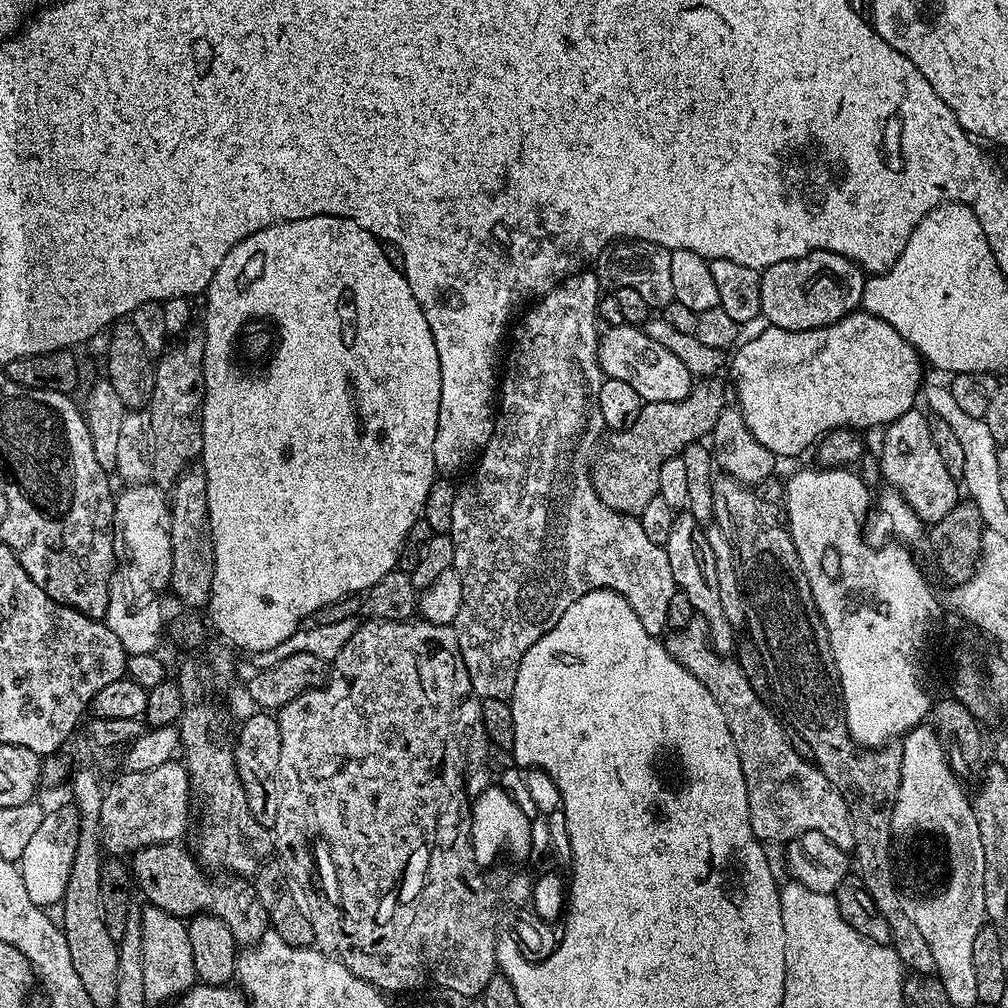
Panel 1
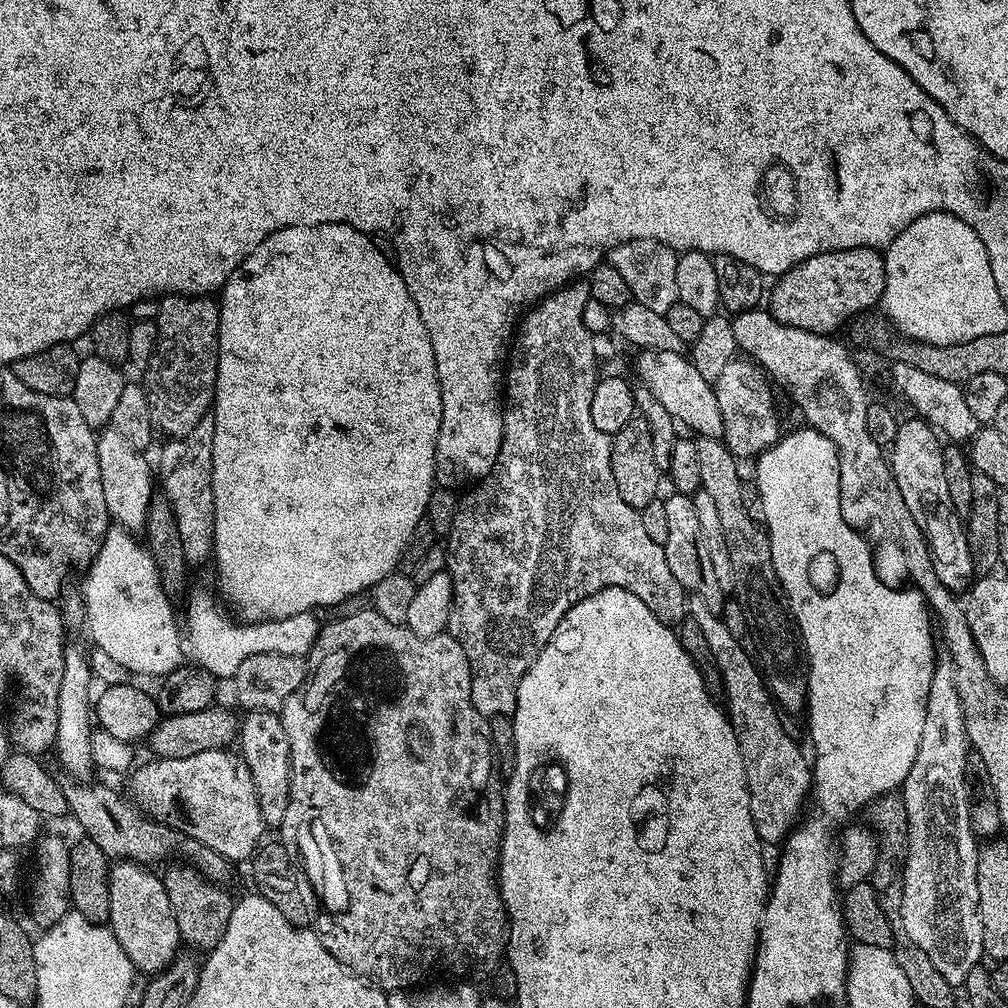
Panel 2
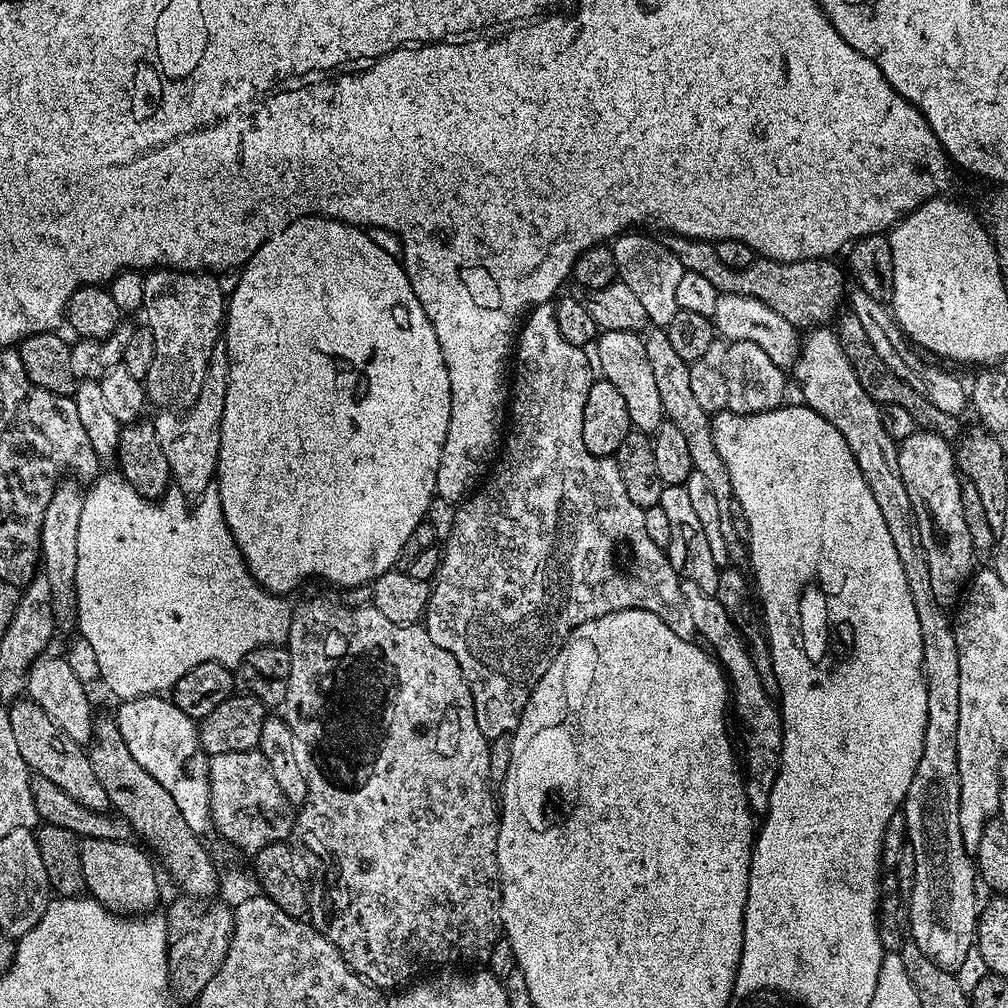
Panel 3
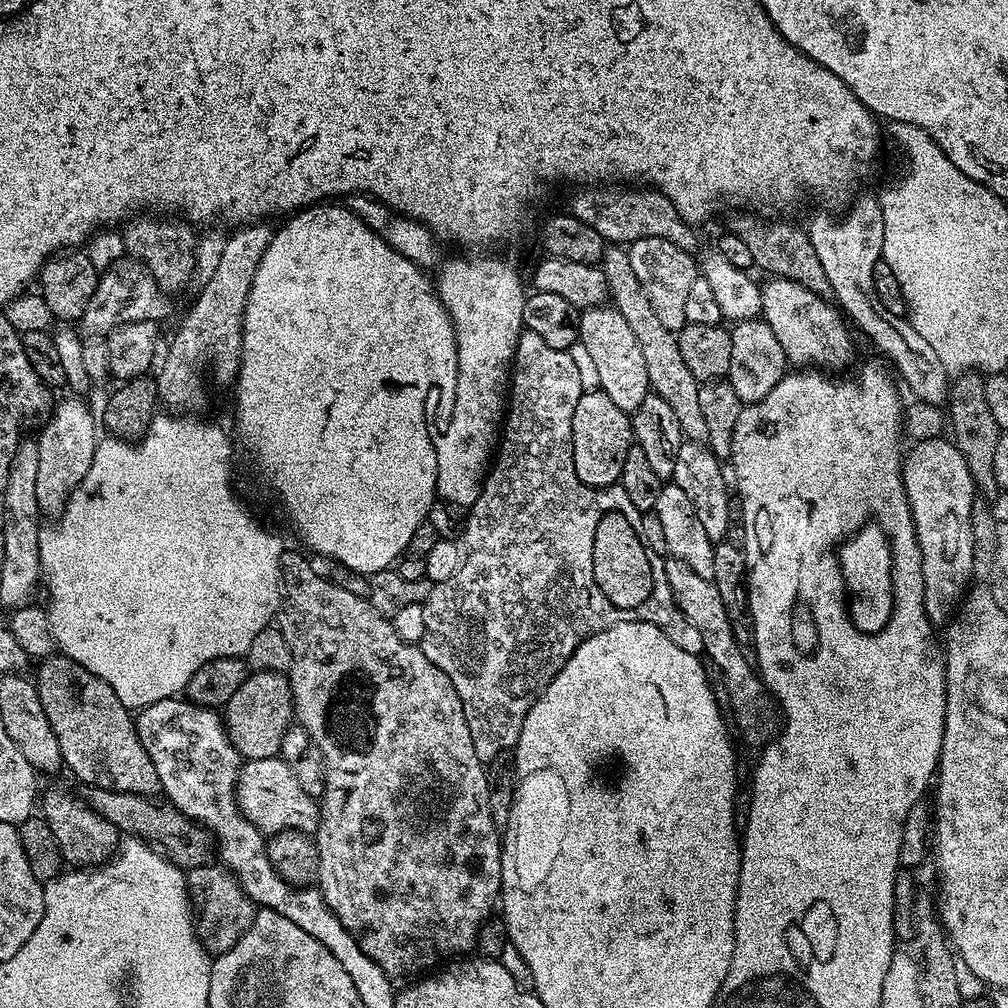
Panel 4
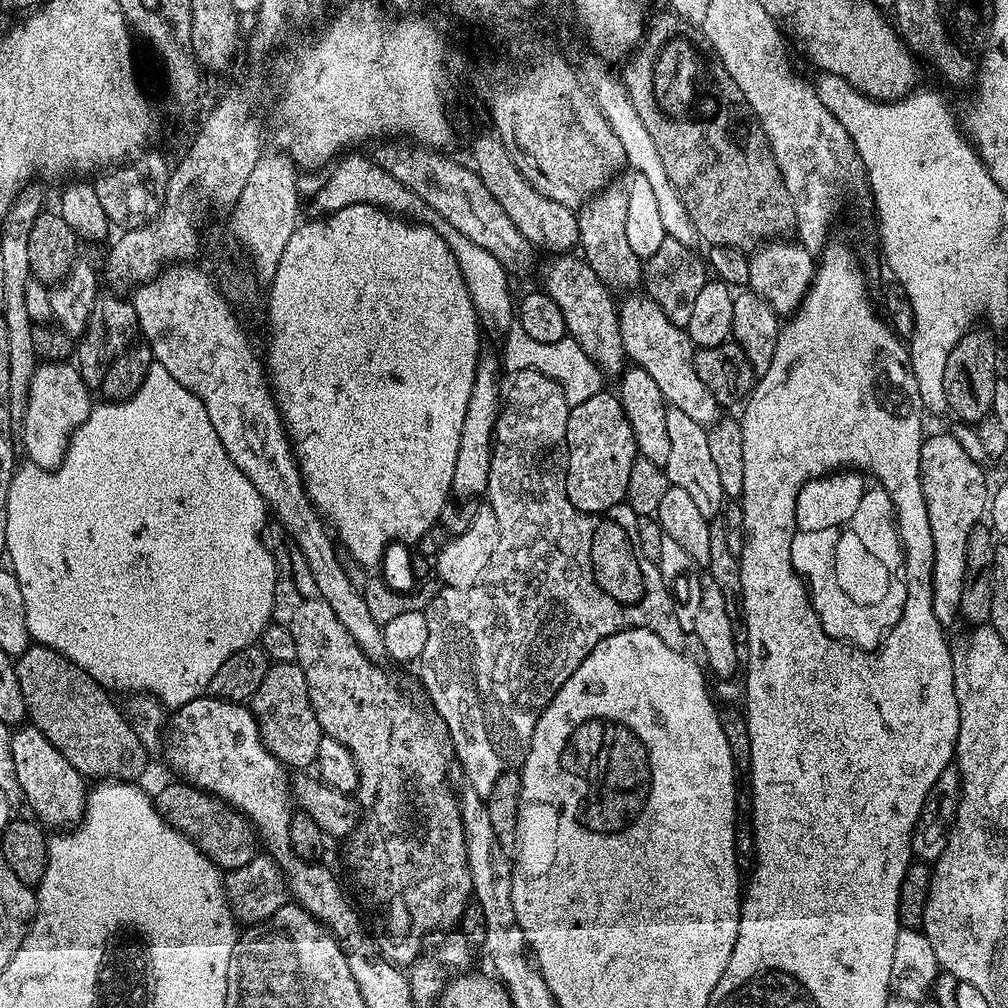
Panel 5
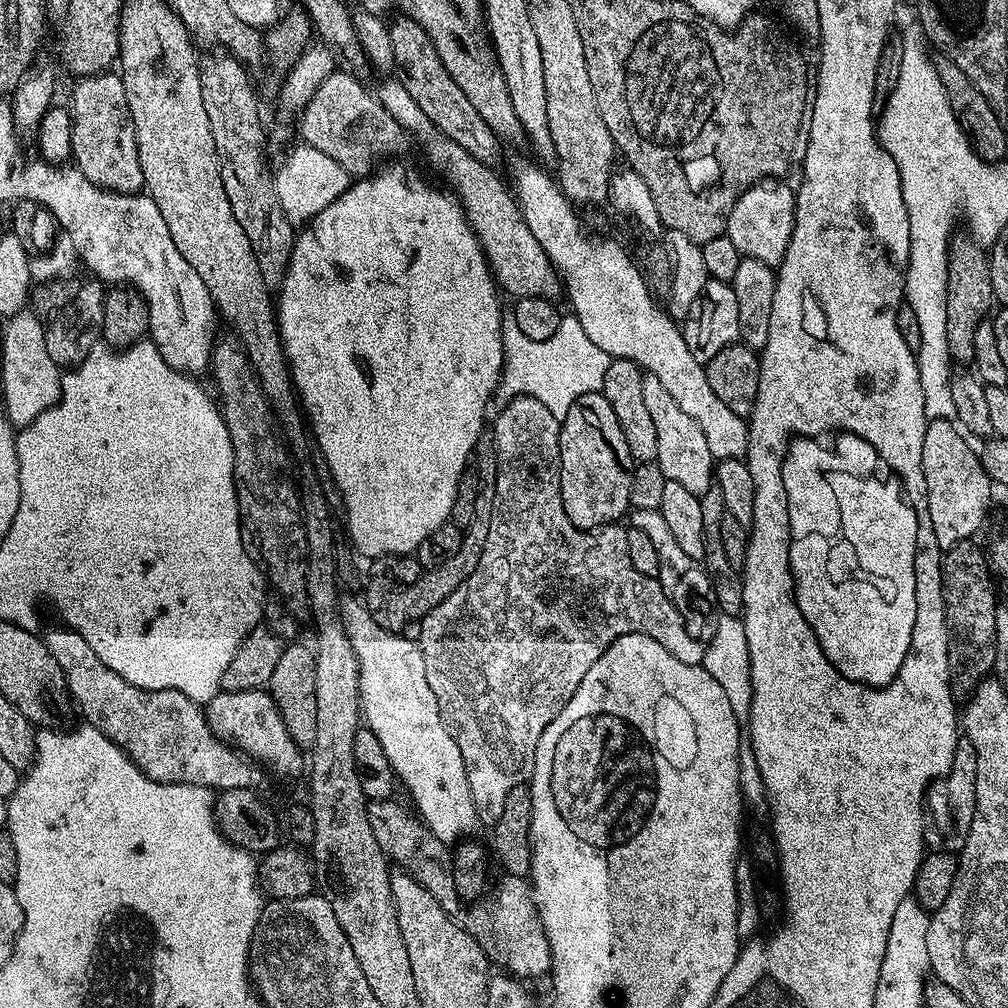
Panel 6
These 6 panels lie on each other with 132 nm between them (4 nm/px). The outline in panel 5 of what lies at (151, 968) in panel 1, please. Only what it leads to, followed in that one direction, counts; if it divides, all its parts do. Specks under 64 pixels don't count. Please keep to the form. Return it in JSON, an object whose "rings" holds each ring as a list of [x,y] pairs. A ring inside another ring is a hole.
{"rings":[[[20,726],[12,732],[10,758],[14,758],[14,775],[18,777],[23,803],[32,807],[31,815],[49,829],[71,829],[84,814],[85,777],[74,770],[74,766],[70,766],[70,762],[66,762],[66,758],[62,758],[58,750],[54,750],[46,734],[31,726]]]}

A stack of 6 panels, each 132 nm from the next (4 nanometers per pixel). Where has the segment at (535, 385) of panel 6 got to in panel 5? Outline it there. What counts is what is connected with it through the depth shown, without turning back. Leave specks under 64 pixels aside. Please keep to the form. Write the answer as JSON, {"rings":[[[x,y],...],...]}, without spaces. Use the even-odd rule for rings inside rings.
{"rings":[[[451,230],[445,231],[443,238],[458,262],[458,270],[462,270],[462,278],[466,282],[468,292],[472,295],[477,317],[487,327],[489,324],[492,328],[504,328],[509,321],[512,323],[506,334],[504,354],[500,356],[503,369],[507,373],[515,374],[522,369],[530,368],[546,374],[561,385],[569,405],[581,404],[603,389],[603,373],[586,352],[578,346],[575,339],[565,336],[558,342],[537,342],[534,338],[530,338],[530,334],[526,330],[522,329],[519,321],[513,321],[514,296],[512,300],[512,292],[508,289],[510,273],[501,262],[498,262],[497,258],[494,258],[494,254],[490,254],[490,250],[482,250],[482,246],[474,246],[474,242],[470,242],[470,238]]]}

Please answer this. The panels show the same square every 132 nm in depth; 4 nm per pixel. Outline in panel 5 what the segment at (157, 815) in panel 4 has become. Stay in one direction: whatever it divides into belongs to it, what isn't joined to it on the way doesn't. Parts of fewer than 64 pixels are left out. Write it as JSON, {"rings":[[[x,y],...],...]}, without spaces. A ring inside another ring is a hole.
{"rings":[[[190,783],[168,784],[160,793],[155,793],[154,803],[158,811],[164,816],[164,821],[174,830],[178,830],[190,843],[196,844],[202,854],[209,856],[221,870],[231,870],[238,866],[246,866],[258,855],[258,833],[251,822],[238,810],[234,810],[225,800],[219,800],[217,796],[196,788]]]}

